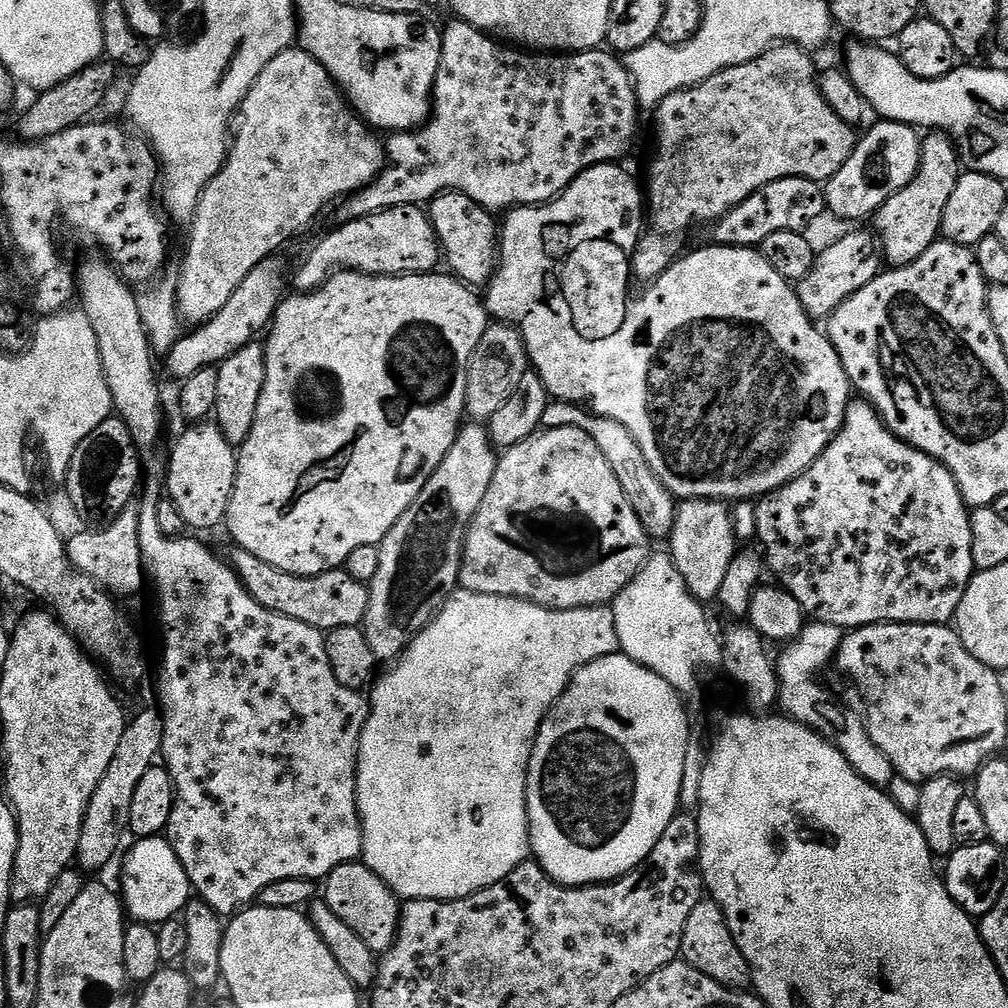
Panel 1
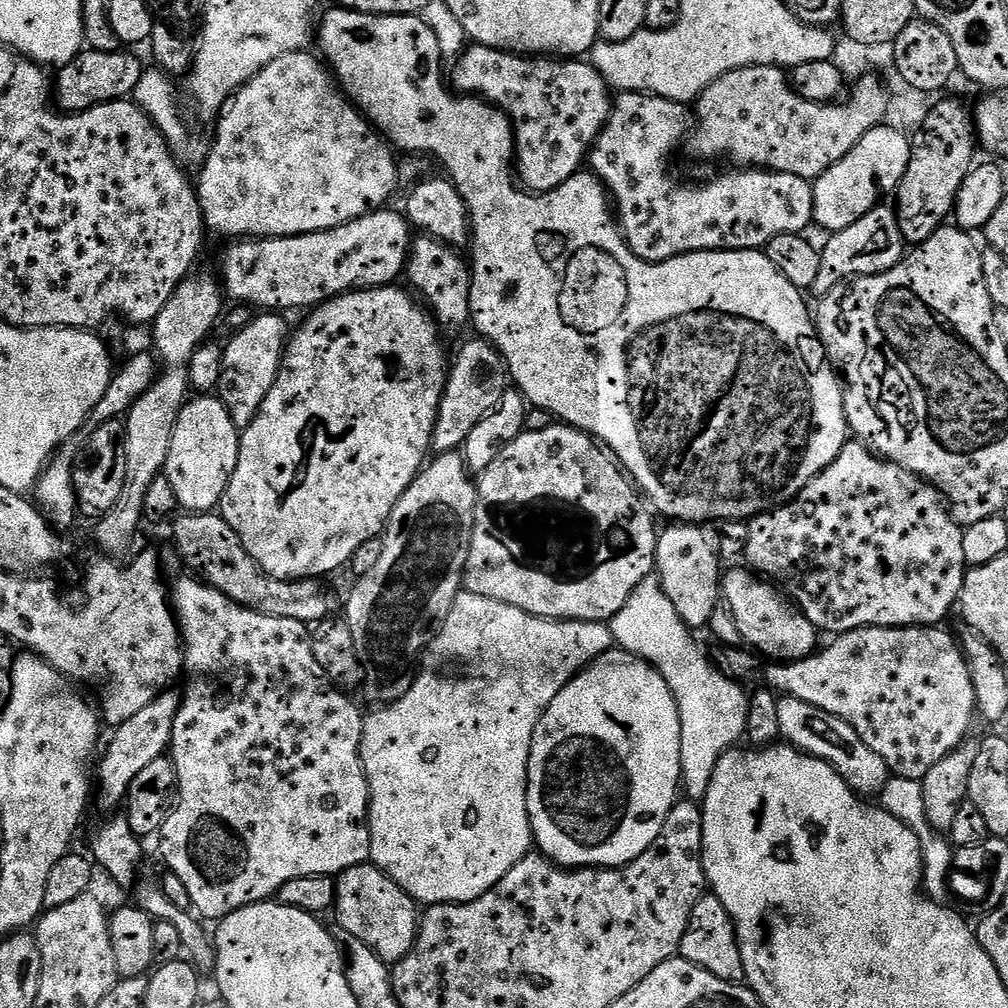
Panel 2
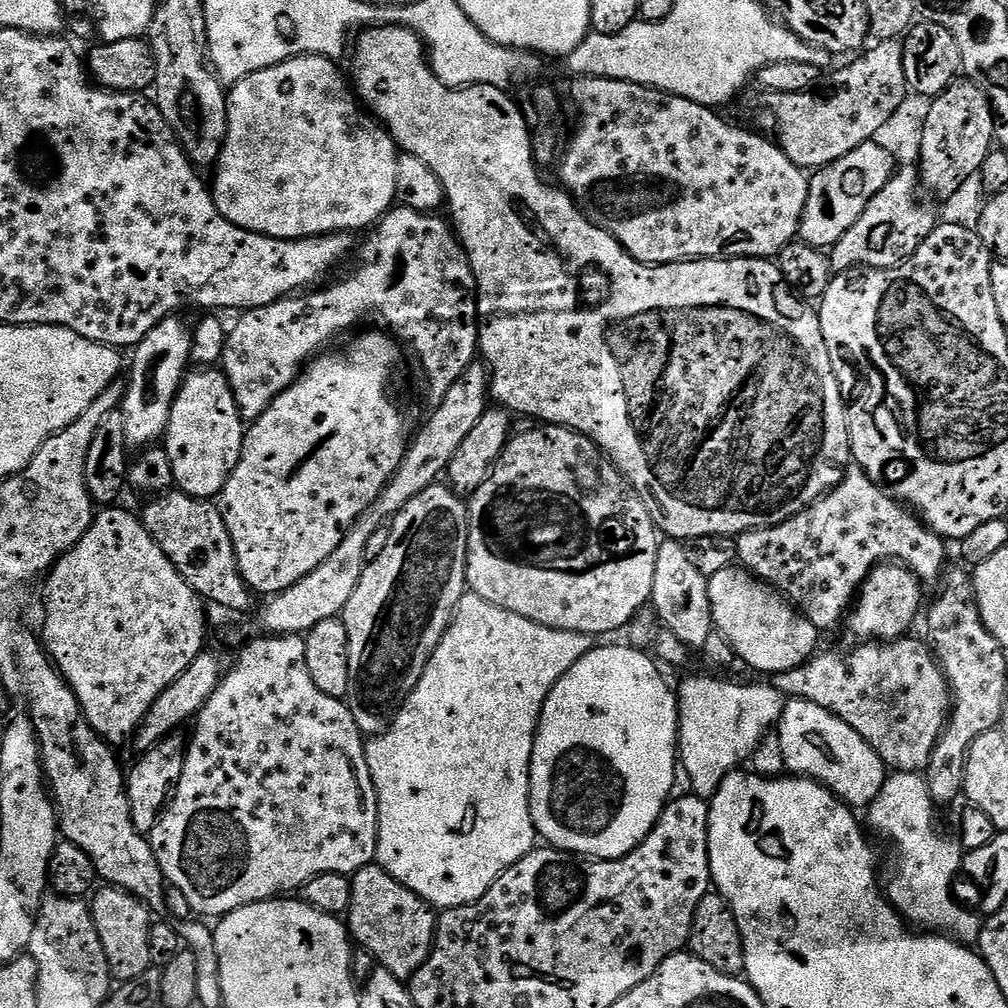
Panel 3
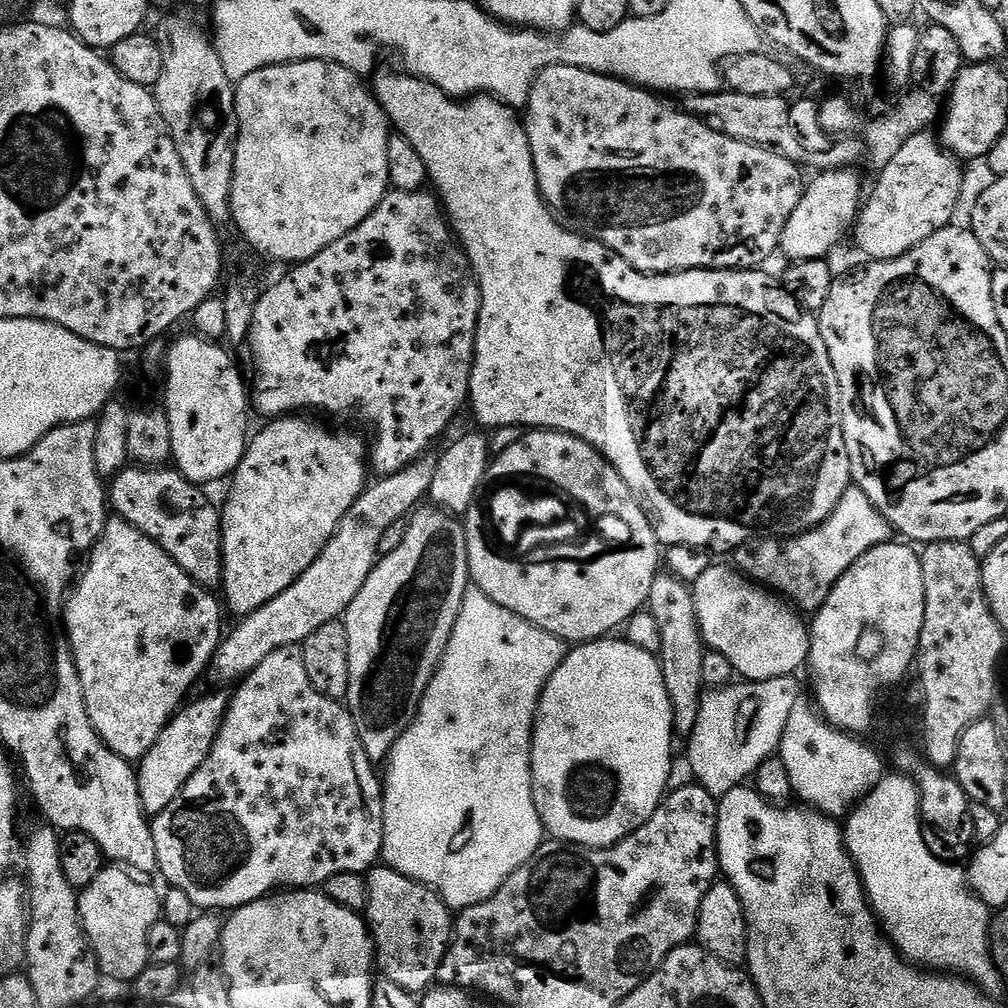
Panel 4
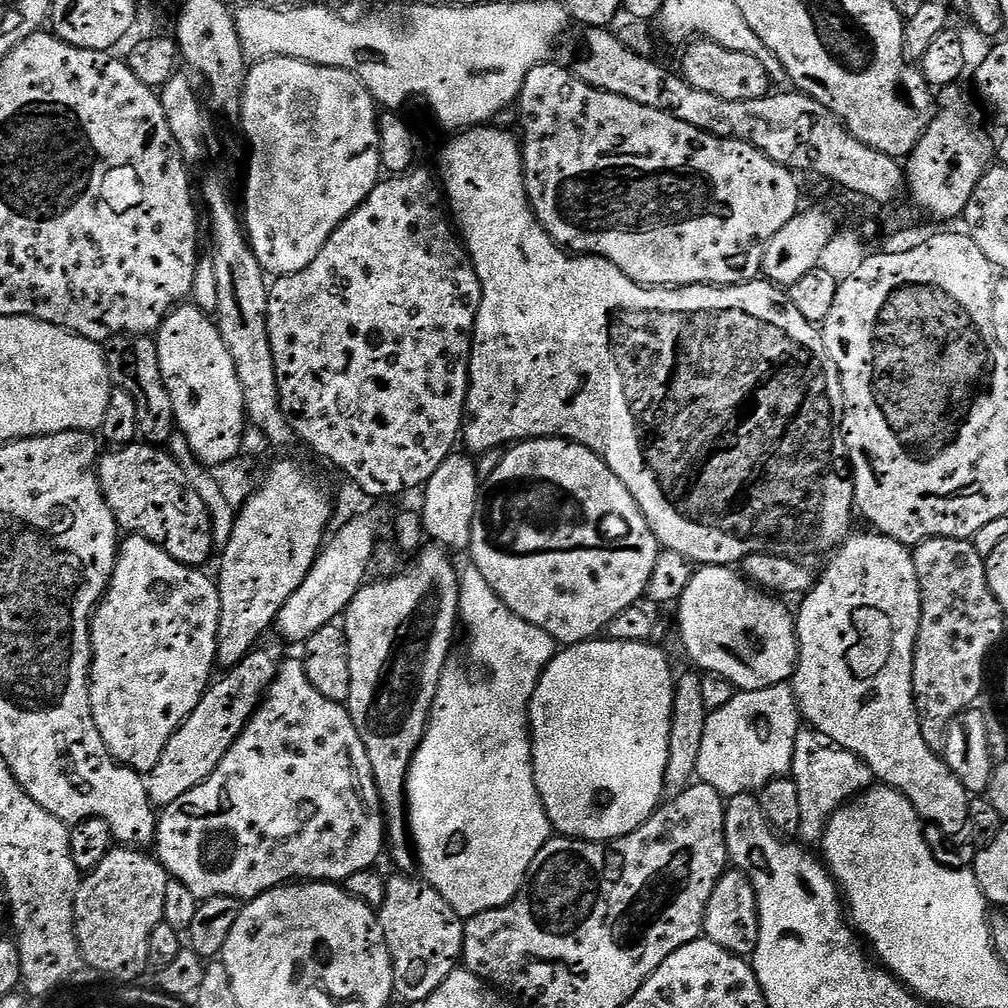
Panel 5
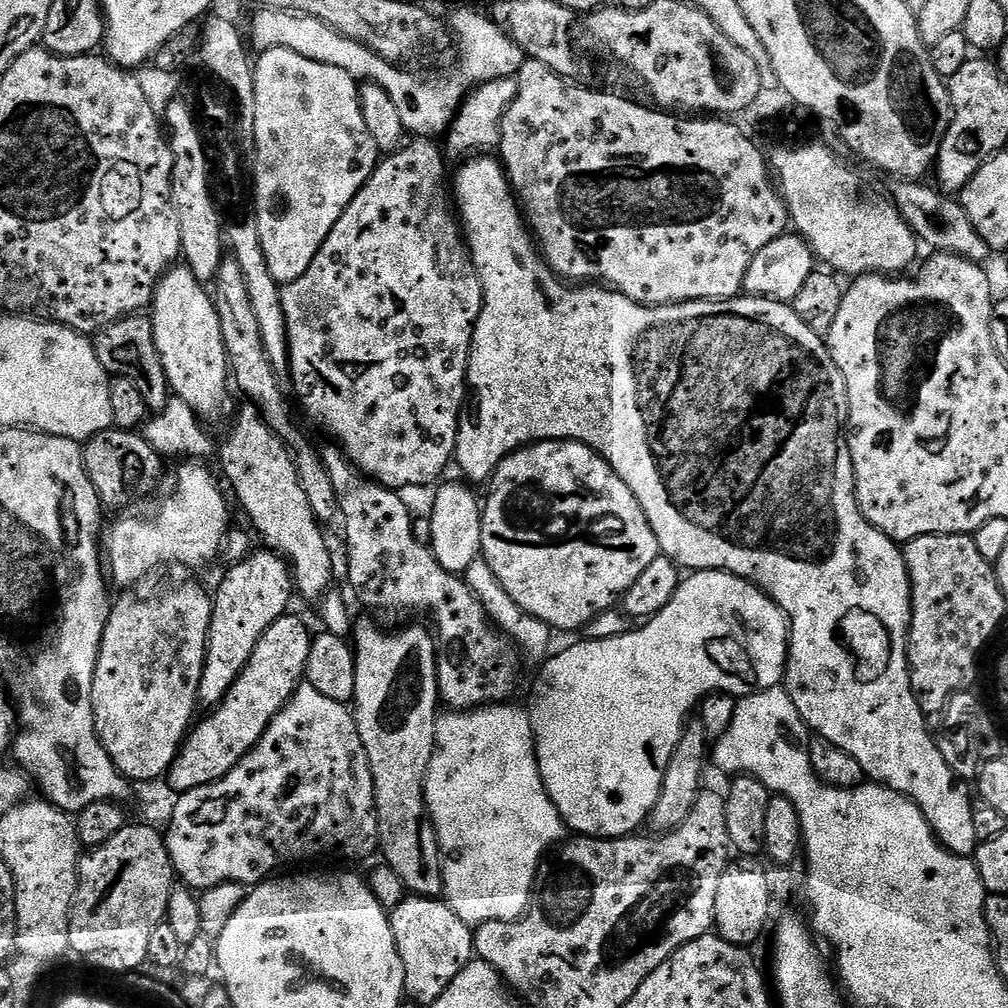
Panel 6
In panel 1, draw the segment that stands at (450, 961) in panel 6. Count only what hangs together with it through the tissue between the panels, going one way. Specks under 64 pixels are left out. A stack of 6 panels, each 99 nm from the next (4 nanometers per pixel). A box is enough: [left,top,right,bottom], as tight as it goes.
[322,862,402,954]

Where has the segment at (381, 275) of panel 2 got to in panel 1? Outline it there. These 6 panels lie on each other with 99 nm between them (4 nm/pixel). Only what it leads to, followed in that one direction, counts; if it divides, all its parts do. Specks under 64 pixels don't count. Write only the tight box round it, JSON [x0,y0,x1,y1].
[290,204,442,293]

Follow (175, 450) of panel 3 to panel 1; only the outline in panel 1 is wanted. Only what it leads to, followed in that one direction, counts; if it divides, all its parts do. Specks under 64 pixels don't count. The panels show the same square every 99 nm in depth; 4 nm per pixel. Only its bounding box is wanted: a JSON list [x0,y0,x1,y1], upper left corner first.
[166,422,237,528]

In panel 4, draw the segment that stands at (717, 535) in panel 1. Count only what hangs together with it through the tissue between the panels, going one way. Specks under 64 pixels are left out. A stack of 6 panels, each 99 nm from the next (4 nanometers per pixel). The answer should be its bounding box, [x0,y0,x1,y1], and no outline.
[647,574,706,737]

